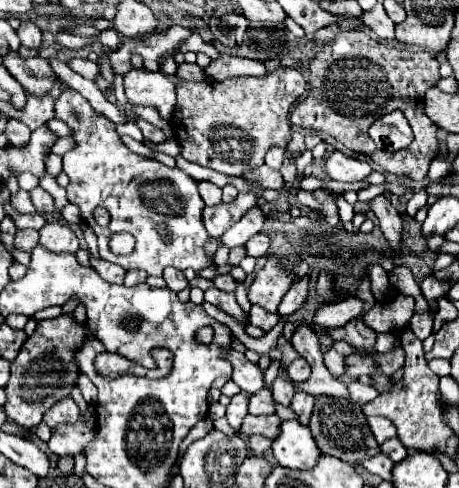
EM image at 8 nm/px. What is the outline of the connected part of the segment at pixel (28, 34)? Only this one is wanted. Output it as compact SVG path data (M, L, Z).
M21 22L21 26L17 28L17 36L21 38L23 46L27 46L27 48L39 48L39 46L41 46L41 36L43 36L43 32L41 32L41 28L39 28L37 24L33 24L33 22Z

